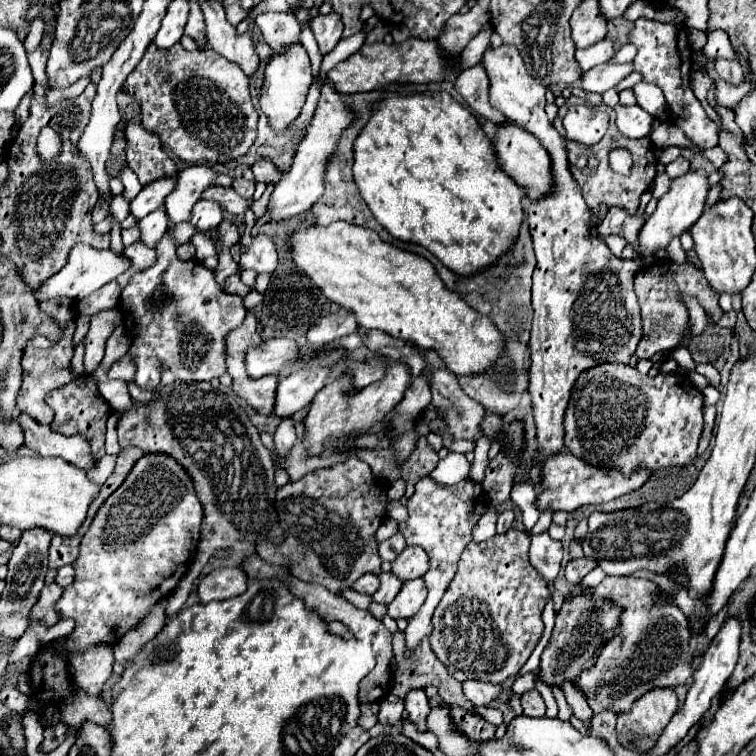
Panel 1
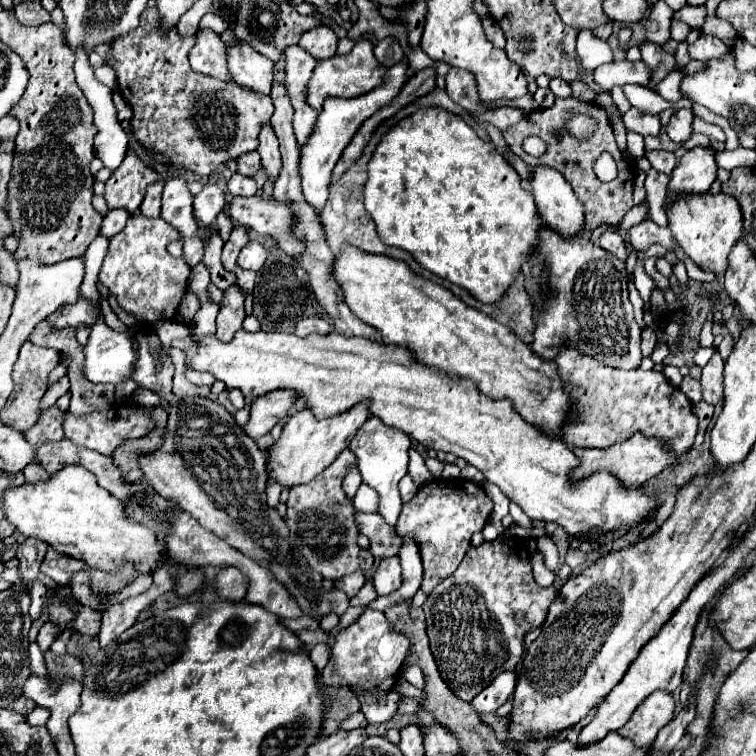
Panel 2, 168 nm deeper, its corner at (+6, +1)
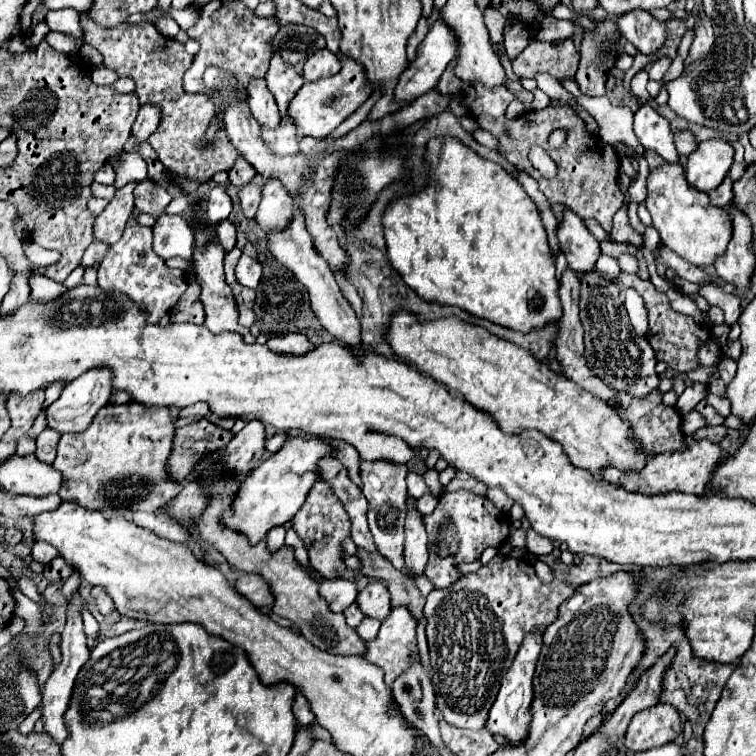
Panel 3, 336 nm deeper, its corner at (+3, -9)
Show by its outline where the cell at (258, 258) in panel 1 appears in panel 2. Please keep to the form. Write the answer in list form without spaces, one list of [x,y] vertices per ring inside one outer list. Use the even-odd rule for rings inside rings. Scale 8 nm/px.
[[[248,242],[238,256],[238,266],[244,270],[260,270],[266,256],[268,252],[260,242]]]

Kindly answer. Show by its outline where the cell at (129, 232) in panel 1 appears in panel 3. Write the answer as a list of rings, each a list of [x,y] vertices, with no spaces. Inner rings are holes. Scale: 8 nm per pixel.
[[[131,216],[123,238],[117,244],[113,244],[107,256],[101,260],[99,286],[103,290],[119,290],[127,294],[135,304],[139,304],[145,310],[147,322],[155,324],[157,318],[169,314],[171,308],[179,302],[179,298],[187,290],[187,278],[183,270],[165,266],[165,260],[151,250],[151,238],[151,228],[139,226],[135,222],[135,216]]]

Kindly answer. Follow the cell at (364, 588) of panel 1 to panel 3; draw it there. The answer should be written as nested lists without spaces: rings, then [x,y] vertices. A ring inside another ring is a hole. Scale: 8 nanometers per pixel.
[[[335,578],[335,580],[323,580],[319,586],[319,594],[329,602],[333,612],[345,612],[355,598],[357,598],[357,586],[351,580]]]

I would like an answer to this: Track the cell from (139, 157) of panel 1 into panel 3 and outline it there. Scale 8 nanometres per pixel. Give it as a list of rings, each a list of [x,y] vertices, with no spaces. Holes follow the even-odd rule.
[[[129,182],[127,186],[119,188],[113,196],[113,200],[107,204],[107,208],[95,218],[95,238],[103,240],[107,244],[119,242],[123,236],[123,230],[127,226],[127,218],[131,216],[135,204],[133,204],[133,190],[137,182]]]

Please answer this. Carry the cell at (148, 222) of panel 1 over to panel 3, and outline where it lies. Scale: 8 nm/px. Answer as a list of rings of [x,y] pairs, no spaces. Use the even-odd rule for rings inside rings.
[[[149,178],[141,180],[139,186],[135,188],[135,208],[143,214],[159,218],[169,202],[171,202],[171,194],[163,186],[151,182]]]

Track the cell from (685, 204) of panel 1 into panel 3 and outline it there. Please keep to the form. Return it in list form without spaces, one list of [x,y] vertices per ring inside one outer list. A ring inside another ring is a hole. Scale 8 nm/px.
[[[711,138],[701,142],[697,150],[689,156],[685,178],[693,188],[711,192],[723,182],[731,164],[733,164],[731,144],[719,138]]]

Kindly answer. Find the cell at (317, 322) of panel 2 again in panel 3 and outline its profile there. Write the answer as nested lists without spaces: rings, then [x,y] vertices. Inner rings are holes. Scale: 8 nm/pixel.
[[[307,334],[275,336],[275,338],[269,338],[267,340],[267,346],[273,352],[279,352],[279,354],[295,354],[295,356],[301,356],[301,354],[305,354],[305,352],[311,350],[311,342],[309,342],[309,336]]]

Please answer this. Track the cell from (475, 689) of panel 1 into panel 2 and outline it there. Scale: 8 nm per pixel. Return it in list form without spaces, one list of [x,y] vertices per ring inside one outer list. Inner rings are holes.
[[[502,672],[496,676],[496,680],[484,688],[484,692],[480,692],[480,696],[476,696],[476,700],[472,700],[472,706],[476,712],[480,714],[488,714],[488,712],[496,712],[514,692],[516,688],[516,672]]]

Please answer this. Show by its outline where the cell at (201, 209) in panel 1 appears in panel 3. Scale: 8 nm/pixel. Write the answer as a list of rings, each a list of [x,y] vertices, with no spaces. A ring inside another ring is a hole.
[[[215,186],[205,202],[205,214],[207,214],[207,220],[211,224],[219,222],[219,220],[225,220],[231,212],[231,198],[229,194],[225,192],[225,186]]]

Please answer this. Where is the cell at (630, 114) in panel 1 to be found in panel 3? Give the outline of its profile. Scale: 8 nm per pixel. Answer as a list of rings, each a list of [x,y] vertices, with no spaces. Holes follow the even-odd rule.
[[[649,104],[635,112],[635,136],[647,150],[655,150],[667,162],[677,162],[679,154],[673,144],[673,132],[669,120],[663,118]]]

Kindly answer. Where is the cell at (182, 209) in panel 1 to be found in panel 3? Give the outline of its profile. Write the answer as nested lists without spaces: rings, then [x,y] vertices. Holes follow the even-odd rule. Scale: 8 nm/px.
[[[163,214],[153,226],[153,250],[161,258],[181,256],[189,262],[189,274],[195,272],[193,262],[195,236],[189,220],[183,214]]]

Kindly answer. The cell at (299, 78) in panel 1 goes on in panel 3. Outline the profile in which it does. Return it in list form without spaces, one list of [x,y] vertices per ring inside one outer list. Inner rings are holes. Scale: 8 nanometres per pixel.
[[[267,178],[255,220],[263,230],[283,228],[291,220],[291,196],[277,178]]]

